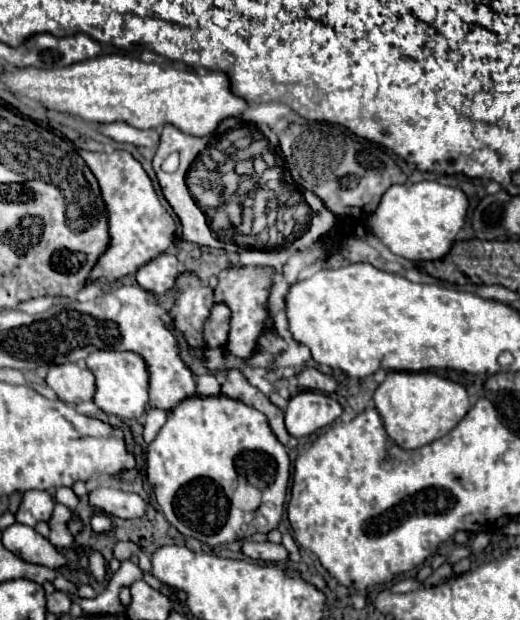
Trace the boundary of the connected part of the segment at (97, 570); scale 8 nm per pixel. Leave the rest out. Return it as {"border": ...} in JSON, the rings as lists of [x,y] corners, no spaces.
{"border":[[[90,551],[88,557],[90,557],[90,571],[92,571],[92,575],[96,577],[96,581],[102,581],[104,575],[106,575],[106,561],[104,561],[104,557],[100,553],[96,553],[96,551]]]}

